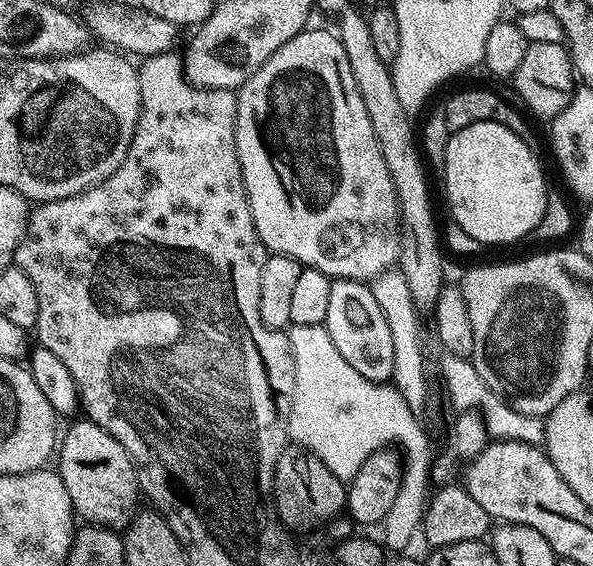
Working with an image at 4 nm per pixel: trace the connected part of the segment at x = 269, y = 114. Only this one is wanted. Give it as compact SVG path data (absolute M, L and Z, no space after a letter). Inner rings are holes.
M309 27L307 30L300 32L290 42L286 42L279 50L272 55L258 71L247 80L245 84L240 85L236 97L236 149L238 150L238 162L242 170L242 178L246 186L246 194L250 202L250 214L254 218L254 226L258 230L258 238L264 244L269 253L286 255L296 259L304 268L313 268L329 278L339 278L342 280L363 280L370 282L376 276L389 271L400 259L400 203L396 197L396 187L390 178L390 170L382 158L382 150L378 146L378 138L374 134L374 126L370 126L370 114L366 114L366 106L362 106L362 94L358 94L358 86L354 86L354 73L350 71L350 62L346 59L346 50L342 50L342 42L335 31L323 32L320 28Z

